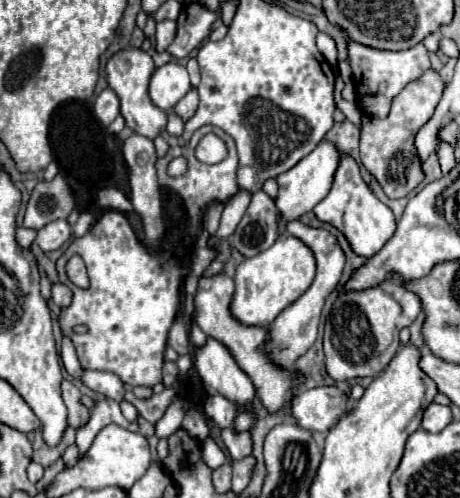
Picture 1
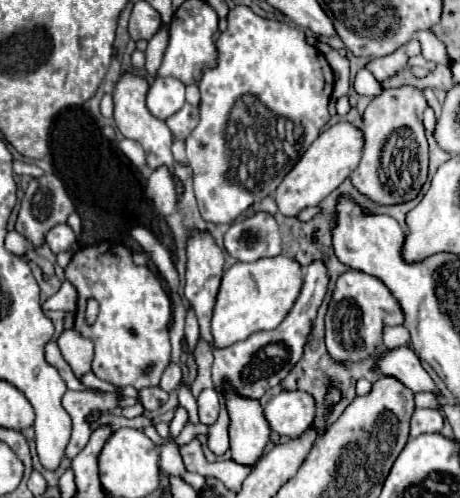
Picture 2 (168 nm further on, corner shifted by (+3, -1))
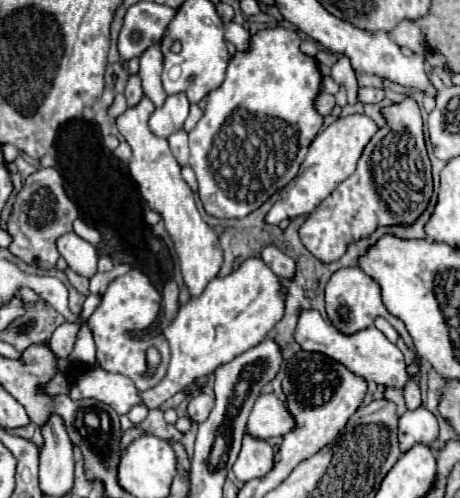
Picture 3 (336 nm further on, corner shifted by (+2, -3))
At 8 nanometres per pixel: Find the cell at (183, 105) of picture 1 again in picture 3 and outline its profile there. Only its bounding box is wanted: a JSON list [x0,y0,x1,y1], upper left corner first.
[168,128,188,166]

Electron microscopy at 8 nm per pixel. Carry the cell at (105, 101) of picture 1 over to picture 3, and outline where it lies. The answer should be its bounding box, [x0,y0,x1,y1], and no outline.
[108,94,128,118]

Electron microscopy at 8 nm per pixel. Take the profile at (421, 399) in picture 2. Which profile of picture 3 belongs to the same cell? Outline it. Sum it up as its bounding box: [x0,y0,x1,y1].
[404,380,422,410]

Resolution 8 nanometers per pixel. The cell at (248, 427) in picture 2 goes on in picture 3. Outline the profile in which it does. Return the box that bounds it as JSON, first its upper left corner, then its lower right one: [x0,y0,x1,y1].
[234,434,274,482]

